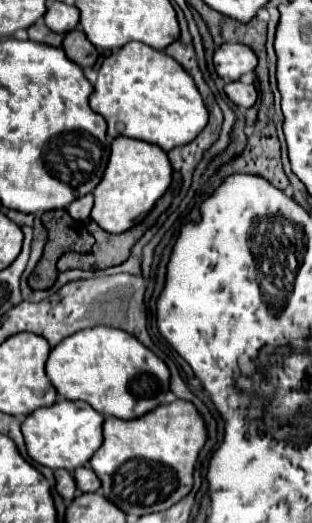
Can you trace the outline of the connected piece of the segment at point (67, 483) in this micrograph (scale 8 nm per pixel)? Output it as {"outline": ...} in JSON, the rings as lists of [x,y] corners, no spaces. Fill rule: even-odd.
{"outline":[[[55,470],[55,490],[65,500],[65,504],[69,504],[75,498],[75,490],[77,488],[75,488],[71,472],[67,472],[67,470]]]}

